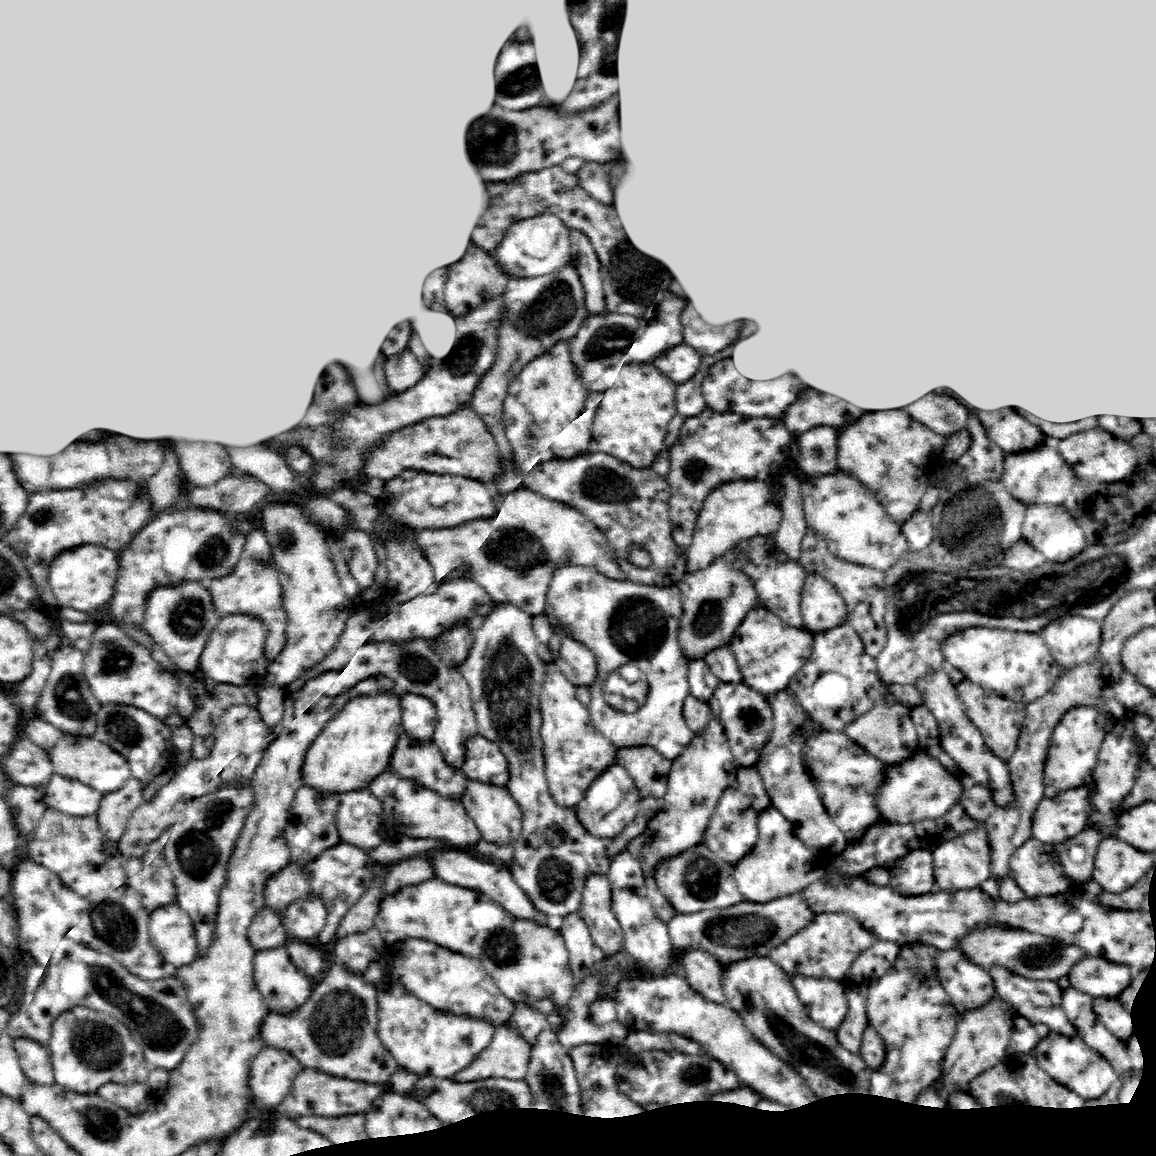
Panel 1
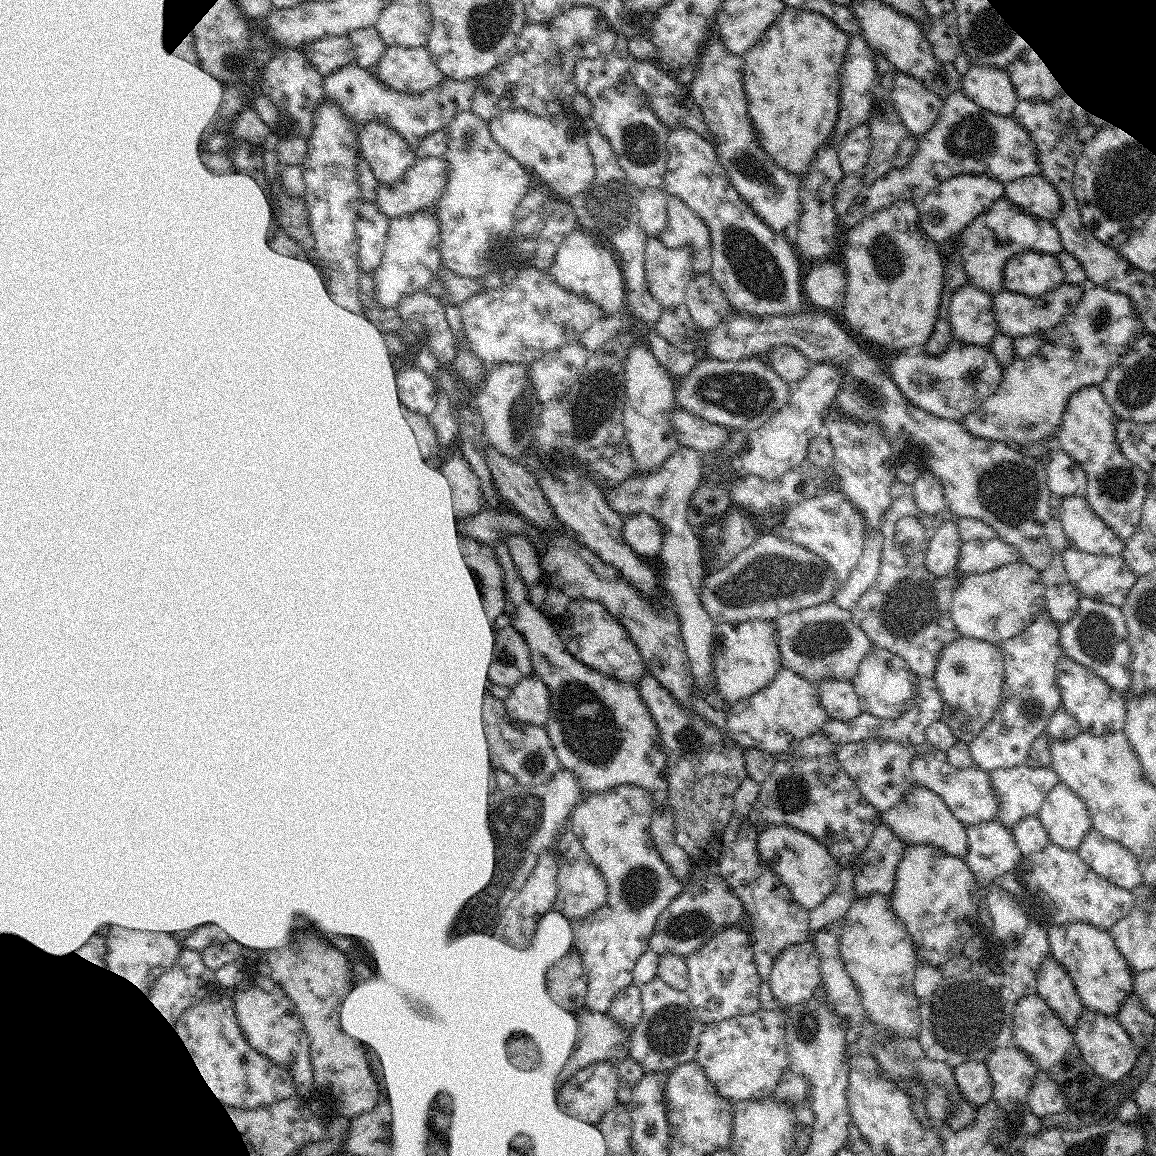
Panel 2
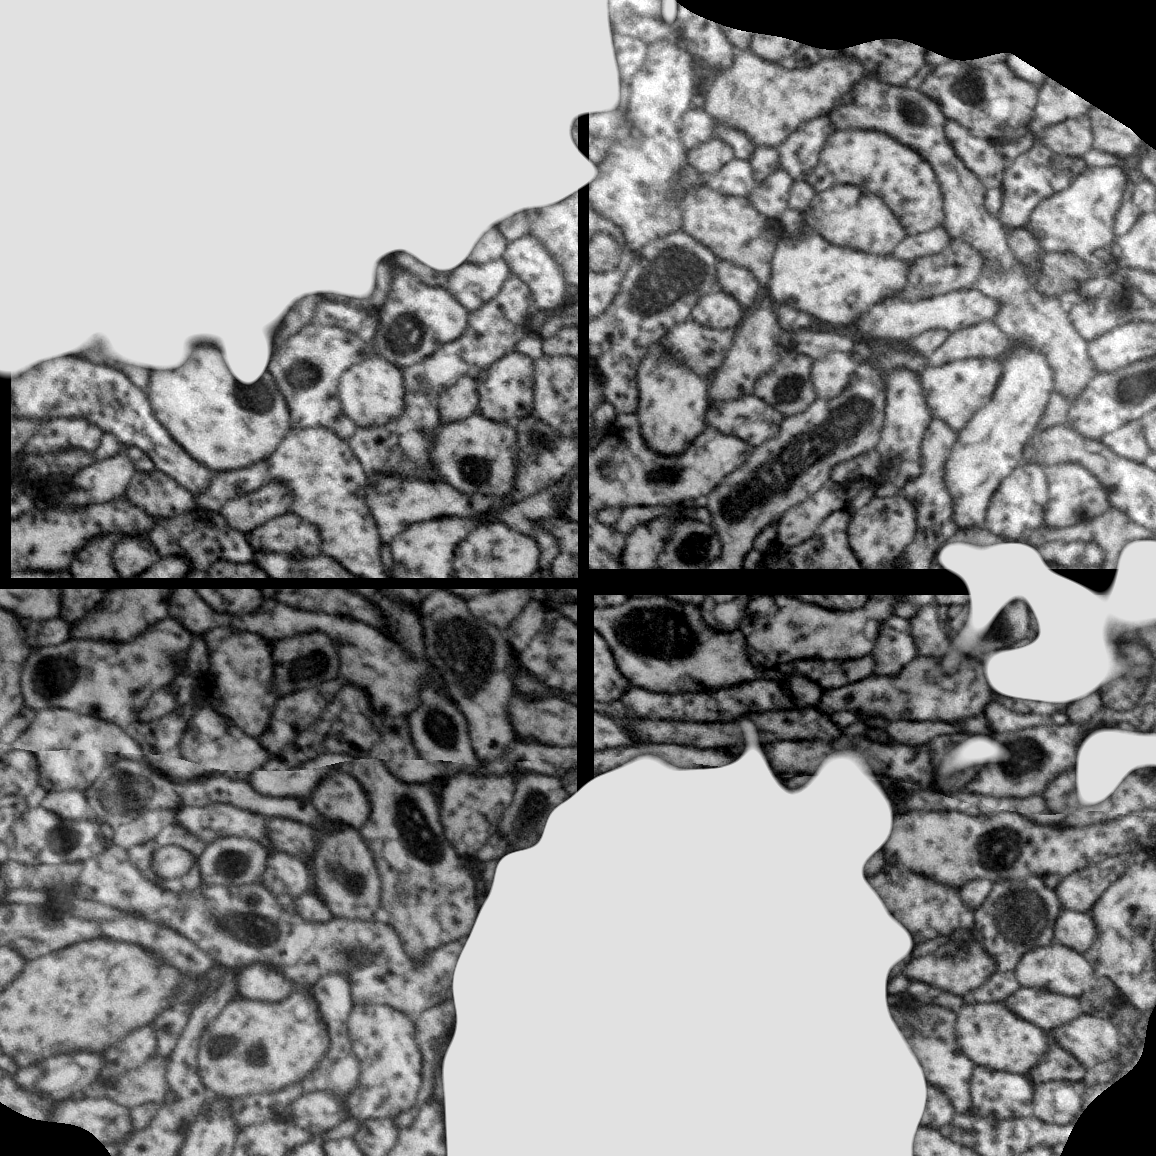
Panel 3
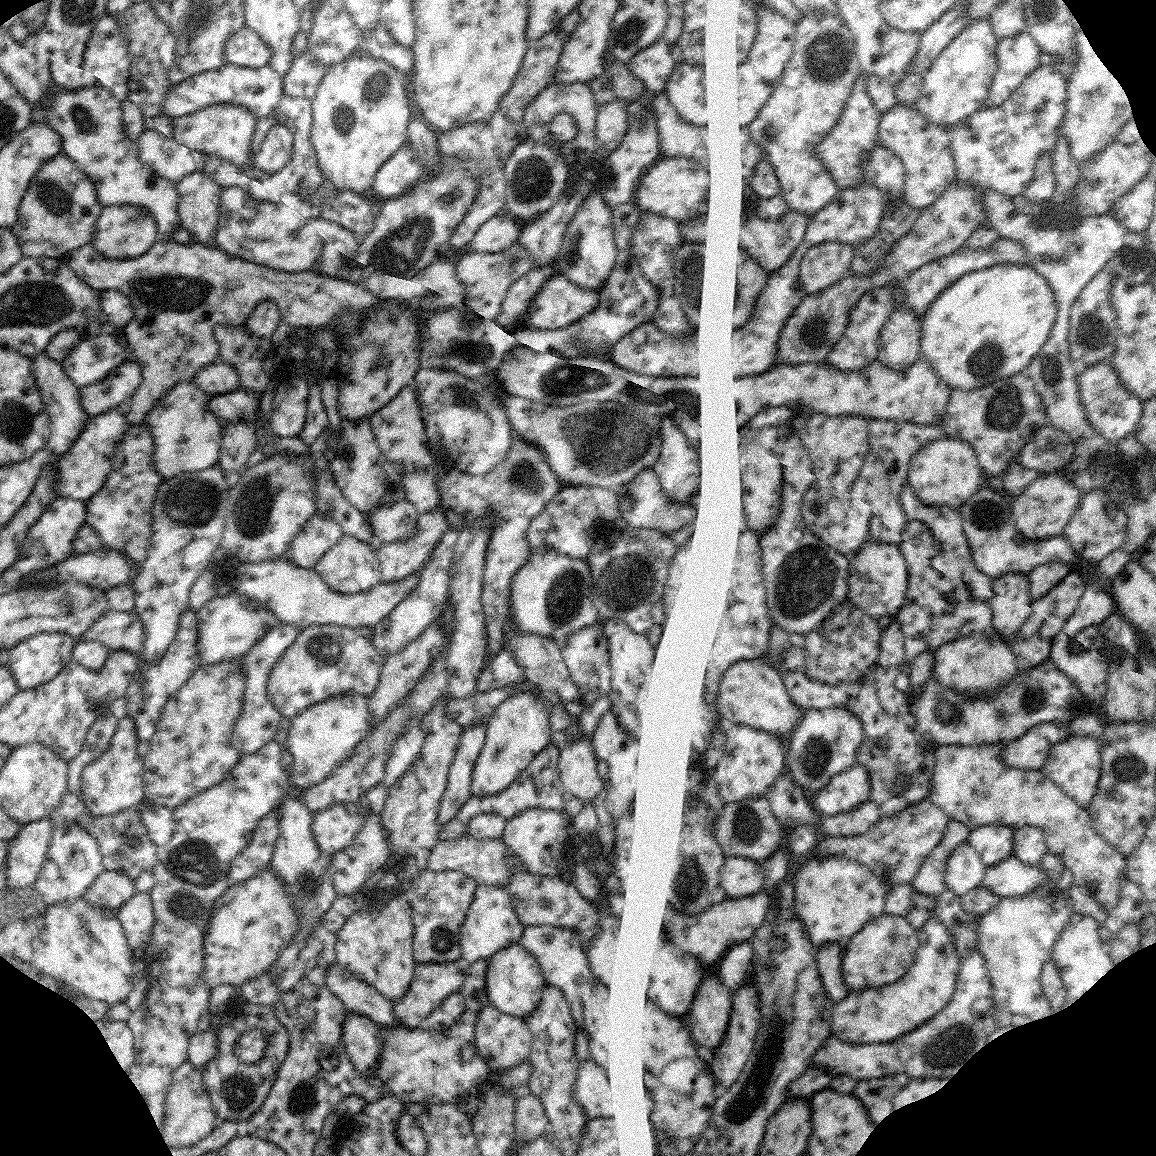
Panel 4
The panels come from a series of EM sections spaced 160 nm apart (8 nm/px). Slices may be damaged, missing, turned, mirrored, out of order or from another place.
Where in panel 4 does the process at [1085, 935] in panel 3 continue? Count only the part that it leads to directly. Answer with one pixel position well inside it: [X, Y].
[110, 891]

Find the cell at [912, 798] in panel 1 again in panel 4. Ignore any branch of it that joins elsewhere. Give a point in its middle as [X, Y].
[444, 1068]

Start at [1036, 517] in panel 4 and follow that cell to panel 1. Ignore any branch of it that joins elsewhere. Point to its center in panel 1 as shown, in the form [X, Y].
[3, 649]

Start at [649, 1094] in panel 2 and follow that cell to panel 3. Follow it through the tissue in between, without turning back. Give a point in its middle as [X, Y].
[1060, 552]

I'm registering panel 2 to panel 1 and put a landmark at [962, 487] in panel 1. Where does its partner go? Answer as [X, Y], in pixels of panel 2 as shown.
[981, 981]

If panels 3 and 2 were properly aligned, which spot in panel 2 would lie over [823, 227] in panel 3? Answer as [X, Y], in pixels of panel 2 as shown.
[267, 985]

